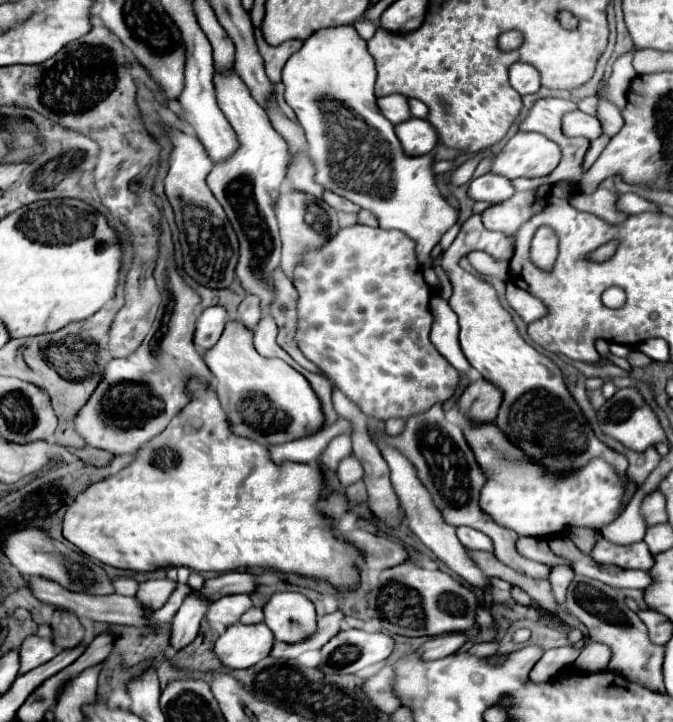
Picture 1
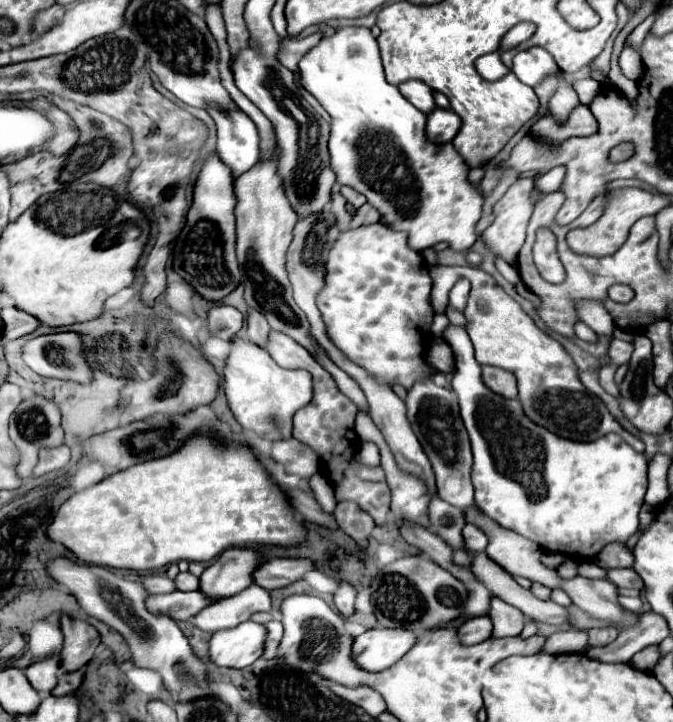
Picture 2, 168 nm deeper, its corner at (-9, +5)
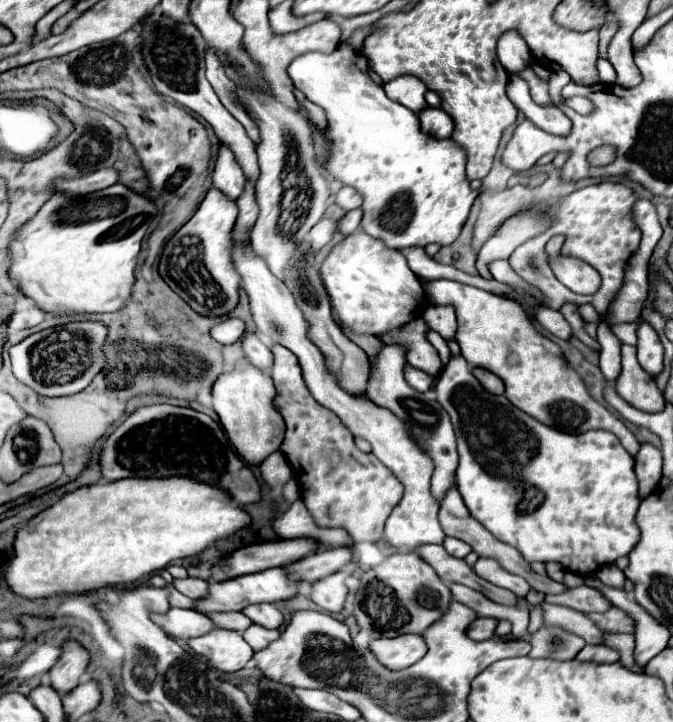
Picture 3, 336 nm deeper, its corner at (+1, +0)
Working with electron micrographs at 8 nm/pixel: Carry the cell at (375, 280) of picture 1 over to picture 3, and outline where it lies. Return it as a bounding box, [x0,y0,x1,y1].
[320,231,426,335]

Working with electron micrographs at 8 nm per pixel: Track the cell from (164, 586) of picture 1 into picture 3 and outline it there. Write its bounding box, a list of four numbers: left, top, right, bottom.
[174,577,208,601]

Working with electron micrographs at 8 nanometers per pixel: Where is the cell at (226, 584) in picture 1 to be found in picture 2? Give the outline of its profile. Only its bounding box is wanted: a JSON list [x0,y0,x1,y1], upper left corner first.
[252,558,314,590]

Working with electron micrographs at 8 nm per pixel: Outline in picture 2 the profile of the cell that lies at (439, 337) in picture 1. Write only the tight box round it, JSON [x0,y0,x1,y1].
[442,324,648,560]

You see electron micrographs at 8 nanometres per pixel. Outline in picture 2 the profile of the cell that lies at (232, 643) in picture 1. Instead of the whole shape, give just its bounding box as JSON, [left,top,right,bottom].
[210,620,266,668]

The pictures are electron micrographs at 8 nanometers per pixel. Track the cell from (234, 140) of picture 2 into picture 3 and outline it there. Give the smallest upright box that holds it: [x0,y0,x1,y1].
[212,147,246,201]

